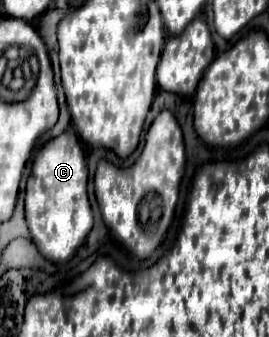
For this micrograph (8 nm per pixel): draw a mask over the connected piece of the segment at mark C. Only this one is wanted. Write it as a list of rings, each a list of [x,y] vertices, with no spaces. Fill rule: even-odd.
[[[74,129],[44,143],[32,163],[32,173],[26,185],[26,221],[32,241],[40,253],[54,261],[68,261],[86,241],[92,229],[92,207],[88,201],[88,167],[82,143]]]

